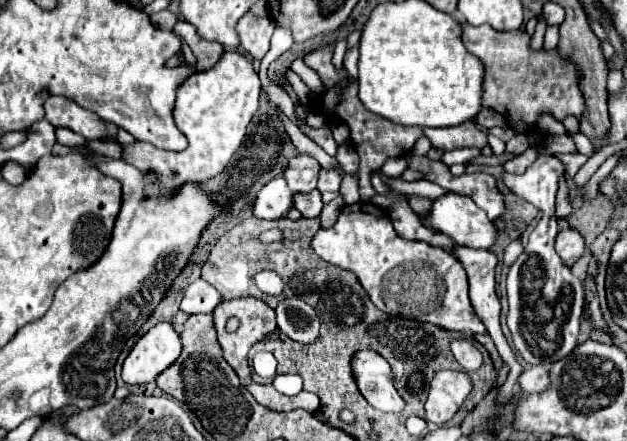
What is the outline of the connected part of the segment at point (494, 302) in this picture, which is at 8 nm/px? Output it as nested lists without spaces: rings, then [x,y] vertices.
[[[457,247],[455,249],[455,255],[463,263],[463,267],[467,271],[467,277],[469,277],[469,297],[471,297],[471,305],[473,305],[477,317],[485,323],[485,327],[487,327],[487,331],[489,331],[489,335],[491,335],[496,349],[499,351],[499,355],[501,355],[501,359],[511,367],[511,373],[509,373],[495,401],[496,409],[500,410],[509,403],[513,391],[517,389],[517,379],[523,367],[515,361],[515,353],[513,353],[513,349],[509,346],[501,327],[499,327],[499,311],[501,311],[501,305],[499,305],[499,297],[495,293],[495,265],[497,265],[497,257],[491,251],[485,251],[485,249],[469,249],[469,247]]]

